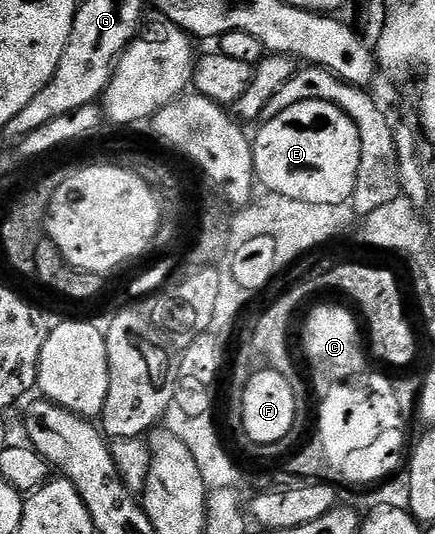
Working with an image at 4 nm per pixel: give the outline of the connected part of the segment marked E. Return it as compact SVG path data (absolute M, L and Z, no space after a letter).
M303 100L265 121L252 142L252 168L263 189L310 204L345 205L358 180L358 128L346 112L322 100Z

